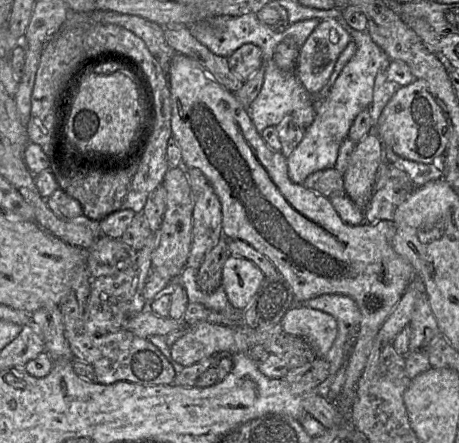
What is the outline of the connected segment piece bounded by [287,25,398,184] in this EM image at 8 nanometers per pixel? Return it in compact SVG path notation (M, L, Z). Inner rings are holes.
M347 25L345 28L350 33L351 41L356 44L356 52L342 69L328 96L320 103L319 111L313 123L305 130L303 139L287 158L288 177L296 184L303 184L313 172L335 166L339 146L348 138L349 129L362 110L369 110L372 132L375 132L383 109L398 88L387 76L386 64L390 59L368 31L356 31Z

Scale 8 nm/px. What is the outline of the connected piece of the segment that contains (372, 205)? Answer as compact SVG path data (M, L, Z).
M384 160L377 170L374 192L364 210L365 222L393 221L396 208L415 189L416 185L404 170Z

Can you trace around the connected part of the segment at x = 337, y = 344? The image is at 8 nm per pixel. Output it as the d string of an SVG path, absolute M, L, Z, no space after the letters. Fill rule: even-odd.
M323 294L311 298L305 305L331 314L337 321L338 333L324 358L330 364L330 375L320 384L318 391L328 399L328 390L340 367L348 361L362 321L356 301L347 295Z

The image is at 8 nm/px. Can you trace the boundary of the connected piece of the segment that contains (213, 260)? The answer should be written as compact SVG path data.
M223 236L198 269L197 284L203 292L212 293L222 285L223 267L230 255L228 239Z

